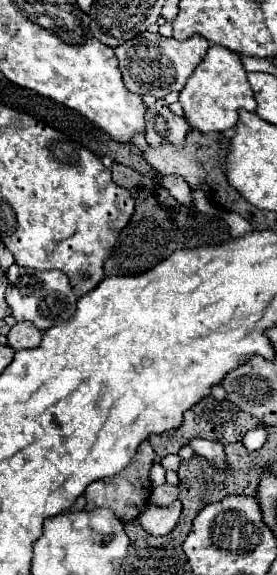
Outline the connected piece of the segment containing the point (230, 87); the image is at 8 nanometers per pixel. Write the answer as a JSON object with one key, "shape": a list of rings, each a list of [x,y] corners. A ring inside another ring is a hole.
{"shape":[[[217,44],[209,48],[203,62],[193,70],[191,78],[181,90],[179,102],[183,104],[187,124],[199,132],[223,132],[227,128],[233,128],[237,124],[239,108],[245,108],[249,112],[255,112],[257,108],[241,58],[235,52]]]}

